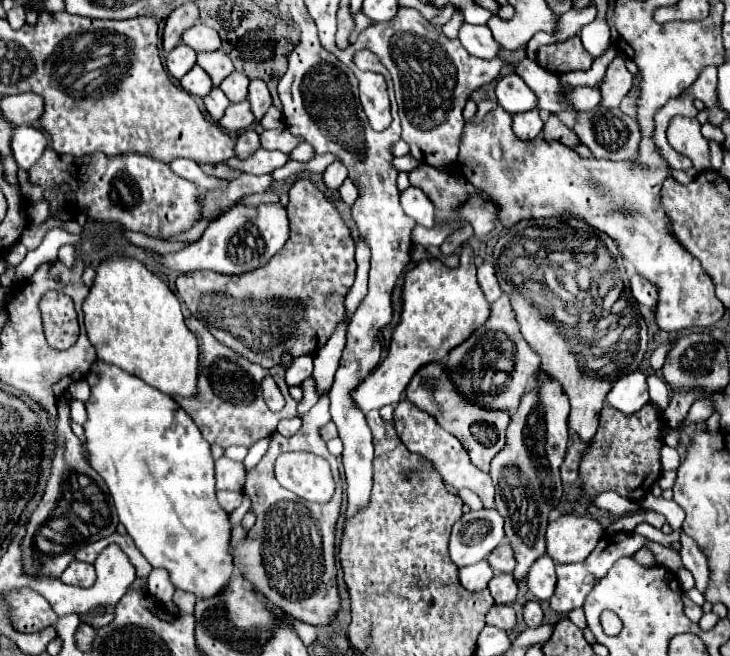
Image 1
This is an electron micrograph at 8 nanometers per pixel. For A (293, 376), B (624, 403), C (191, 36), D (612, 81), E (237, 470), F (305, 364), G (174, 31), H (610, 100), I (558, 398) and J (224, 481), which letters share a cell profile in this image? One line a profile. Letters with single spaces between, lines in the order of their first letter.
A F
B
C
D H
E J
G
I

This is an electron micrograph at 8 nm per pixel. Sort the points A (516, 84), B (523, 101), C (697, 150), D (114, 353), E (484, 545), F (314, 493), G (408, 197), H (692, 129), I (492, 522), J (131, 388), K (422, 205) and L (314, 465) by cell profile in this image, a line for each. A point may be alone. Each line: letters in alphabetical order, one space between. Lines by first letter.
A B
C H
D
E I
F L
G K
J

